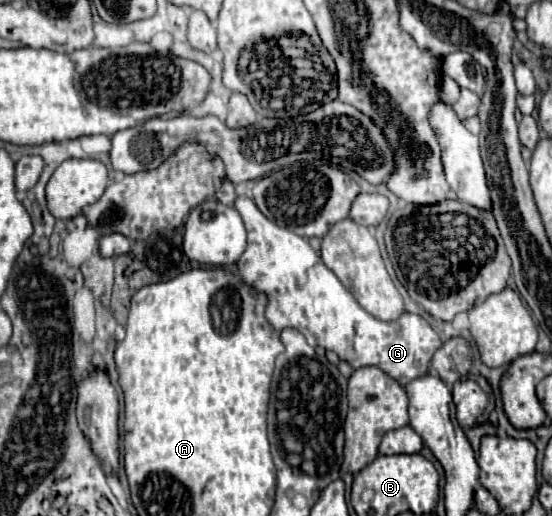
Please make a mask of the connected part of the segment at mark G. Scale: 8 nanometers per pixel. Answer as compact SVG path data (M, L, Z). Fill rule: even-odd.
M237 198L235 210L241 214L247 230L247 248L237 266L241 278L251 288L267 294L269 304L265 316L275 332L295 328L305 336L309 346L321 346L335 352L355 370L363 366L379 366L401 386L407 386L407 382L429 372L431 358L443 342L421 316L405 312L393 322L373 318L323 264L321 244L319 252L315 252L309 244L309 236L297 236L291 230L277 226L265 218L249 198Z

